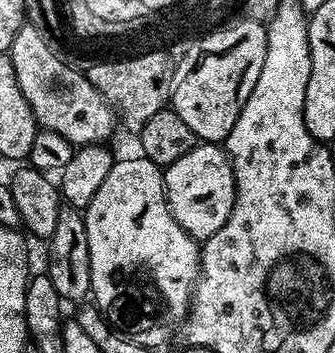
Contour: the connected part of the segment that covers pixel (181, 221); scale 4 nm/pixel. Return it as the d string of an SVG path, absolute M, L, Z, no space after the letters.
M196 142L195 147L185 153L185 157L177 157L177 161L165 168L163 187L167 191L167 204L172 217L177 221L177 225L181 225L181 229L185 229L185 233L189 233L191 239L206 241L213 237L213 233L217 233L217 229L221 229L221 225L225 225L225 221L229 221L229 213L235 204L235 170L231 158L220 144Z

